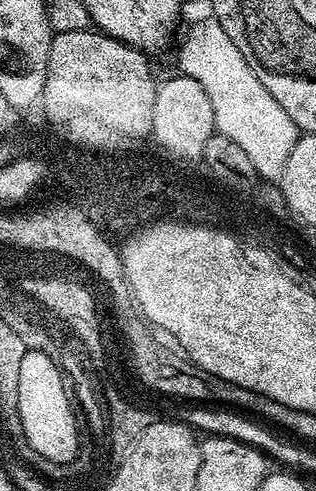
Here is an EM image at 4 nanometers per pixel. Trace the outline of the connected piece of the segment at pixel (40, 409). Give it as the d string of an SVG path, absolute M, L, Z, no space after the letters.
M28 350L23 354L23 363L19 366L19 418L22 420L26 442L39 456L56 464L65 465L76 458L78 414L75 411L74 401L67 391L65 376L47 354Z

